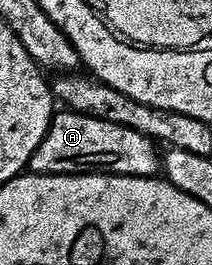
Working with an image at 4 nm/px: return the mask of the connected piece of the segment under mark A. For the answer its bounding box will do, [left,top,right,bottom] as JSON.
[29,110,161,176]

